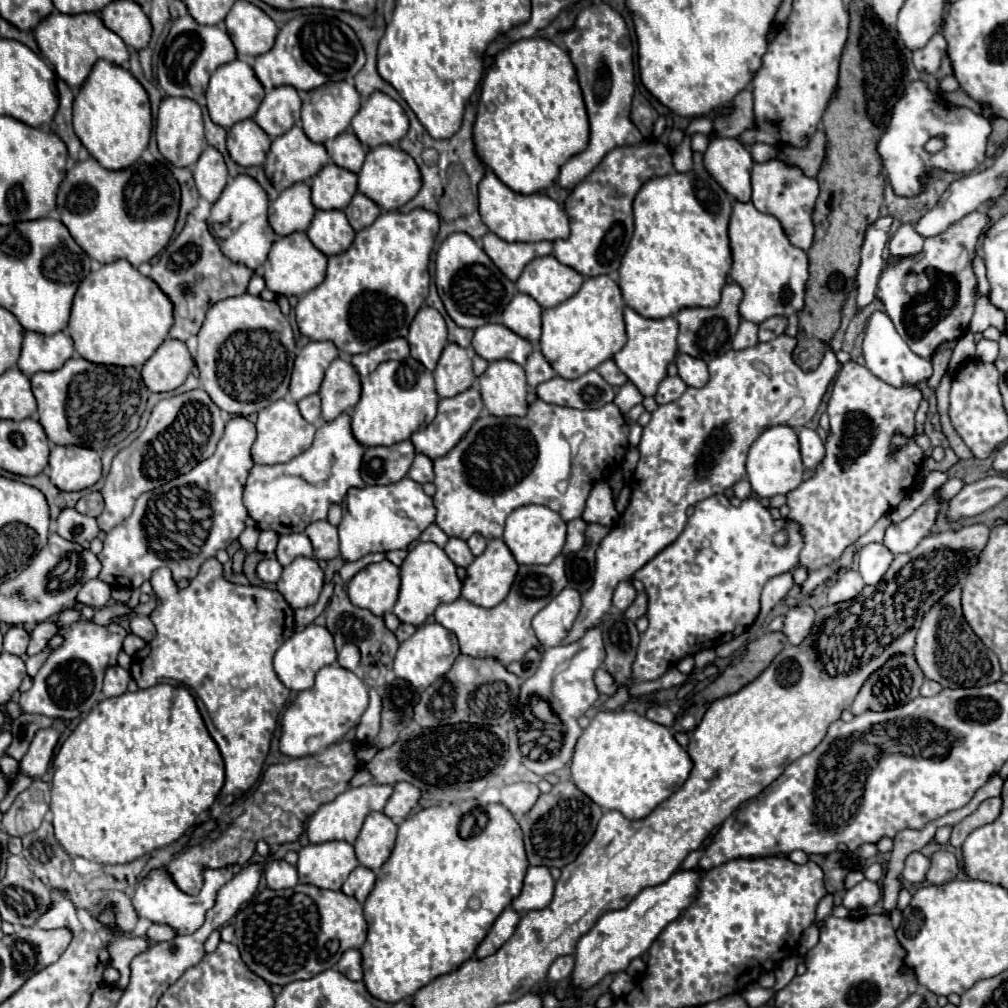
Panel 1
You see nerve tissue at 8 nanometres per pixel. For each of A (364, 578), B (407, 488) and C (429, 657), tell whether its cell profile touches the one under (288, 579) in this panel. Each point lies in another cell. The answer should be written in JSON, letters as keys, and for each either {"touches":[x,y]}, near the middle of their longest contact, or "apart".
{"A":"apart","B":"apart","C":"apart"}

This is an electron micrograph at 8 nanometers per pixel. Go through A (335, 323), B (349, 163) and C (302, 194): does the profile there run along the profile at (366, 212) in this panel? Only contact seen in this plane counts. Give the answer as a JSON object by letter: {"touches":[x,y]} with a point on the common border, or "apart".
{"A":{"touches":[370,223]},"B":"apart","C":"apart"}

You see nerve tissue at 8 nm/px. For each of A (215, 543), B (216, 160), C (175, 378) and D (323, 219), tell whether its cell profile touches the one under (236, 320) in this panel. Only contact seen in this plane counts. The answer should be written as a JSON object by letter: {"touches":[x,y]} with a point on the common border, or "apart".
{"A":{"touches":[240,415]},"B":"apart","C":{"touches":[194,362]},"D":"apart"}

